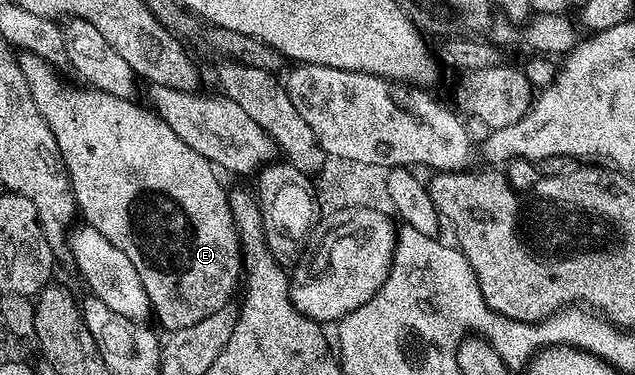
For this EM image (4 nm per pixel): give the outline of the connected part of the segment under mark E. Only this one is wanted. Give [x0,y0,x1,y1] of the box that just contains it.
[17,52,244,331]

